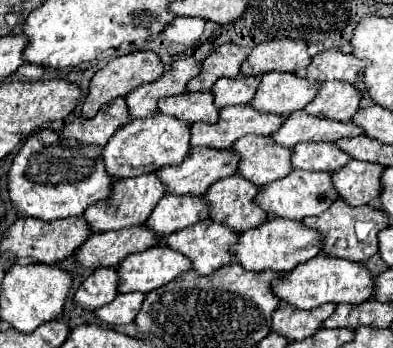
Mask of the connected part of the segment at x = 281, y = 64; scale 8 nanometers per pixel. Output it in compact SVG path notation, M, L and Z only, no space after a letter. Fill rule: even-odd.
M268 41L260 43L252 49L252 53L242 63L240 71L246 77L260 77L270 71L296 71L300 67L308 67L312 57L306 53L306 43L300 41Z

